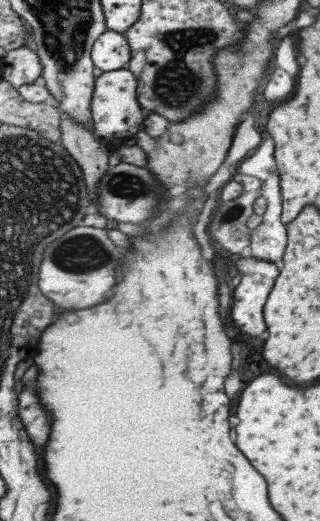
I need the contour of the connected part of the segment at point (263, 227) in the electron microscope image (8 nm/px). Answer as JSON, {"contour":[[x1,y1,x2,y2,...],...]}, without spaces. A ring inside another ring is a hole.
{"contour":[[272,172,261,181,259,196,266,201,265,211,261,214,261,223,251,229,245,254,252,258,268,262,281,260,286,246,285,226,281,223,281,196,278,176]]}

